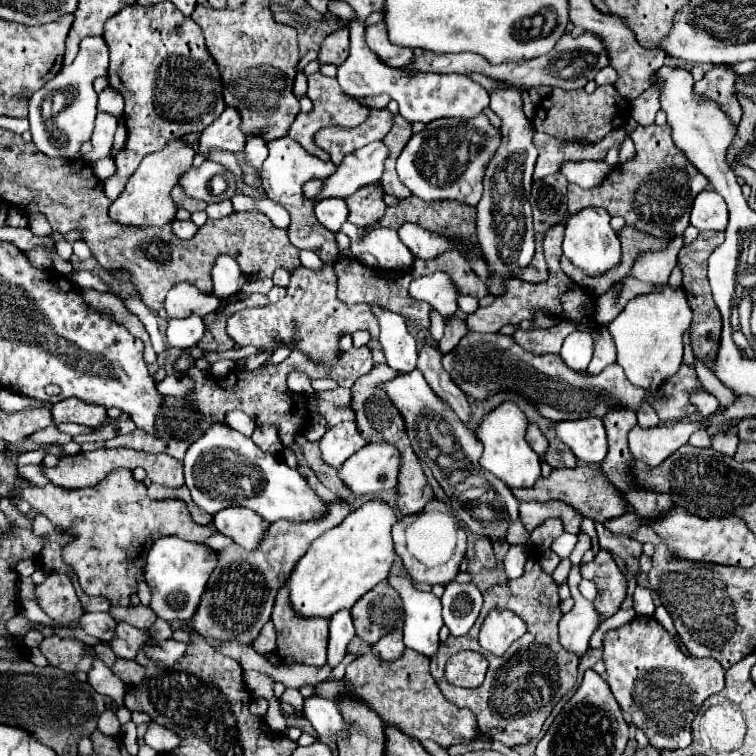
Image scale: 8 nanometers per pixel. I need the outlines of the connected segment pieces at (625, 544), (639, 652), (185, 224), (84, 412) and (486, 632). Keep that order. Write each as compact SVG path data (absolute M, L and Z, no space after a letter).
M596 524L596 532L598 532L598 542L600 542L600 548L604 550L610 550L612 554L624 558L628 570L632 574L638 574L638 556L642 554L642 544L634 538L628 538L628 536L622 536L622 534L614 534L610 530L604 528L604 524Z
M636 616L632 622L610 630L604 638L604 664L606 664L606 682L620 704L622 710L630 714L630 720L636 728L642 728L650 746L656 750L678 750L686 748L692 742L692 720L698 714L702 702L718 694L724 688L724 670L714 658L696 658L682 652L676 646L674 636L660 626L652 616Z
M191 219L174 220L174 222L172 222L172 230L174 230L174 234L176 234L178 238L189 240L196 234L198 228Z
M66 398L62 402L56 402L52 406L52 414L54 414L54 422L62 424L62 422L76 422L76 424L84 424L90 428L100 428L104 424L104 420L108 418L106 408L98 406L98 404L88 404L80 398Z
M490 610L490 616L486 616L484 622L482 622L478 642L480 642L480 646L484 650L488 650L488 652L492 652L496 656L502 656L508 650L508 646L512 642L516 642L524 634L524 630L526 630L526 624L514 612L510 612L510 610Z

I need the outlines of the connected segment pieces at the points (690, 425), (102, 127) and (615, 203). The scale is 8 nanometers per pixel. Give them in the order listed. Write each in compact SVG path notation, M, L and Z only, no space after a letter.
M677 422L668 426L640 428L628 432L628 446L636 460L644 460L650 466L664 462L678 446L687 444L692 432L699 430L699 422Z
M100 112L96 116L96 128L92 132L92 152L84 154L84 160L94 164L100 158L106 158L112 150L112 140L114 140L114 130L116 130L118 122L114 116Z
M670 124L638 126L630 138L636 142L636 156L614 166L600 186L584 190L576 184L568 184L568 212L576 214L586 206L602 206L610 216L622 216L628 226L640 232L660 240L672 240L688 228L690 206L696 194L706 188L708 180L694 168L682 150L676 148Z

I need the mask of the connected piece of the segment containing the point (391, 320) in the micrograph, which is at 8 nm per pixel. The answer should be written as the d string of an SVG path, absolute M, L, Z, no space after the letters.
M370 306L370 308L374 308L380 322L378 340L386 356L386 364L400 374L412 372L416 368L418 352L416 352L416 340L408 332L406 320L400 314L388 314L378 306Z

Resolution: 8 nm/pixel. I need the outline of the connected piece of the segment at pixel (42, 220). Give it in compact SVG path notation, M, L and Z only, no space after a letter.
M34 213L29 216L28 227L36 236L48 236L53 230L46 217L40 213Z

